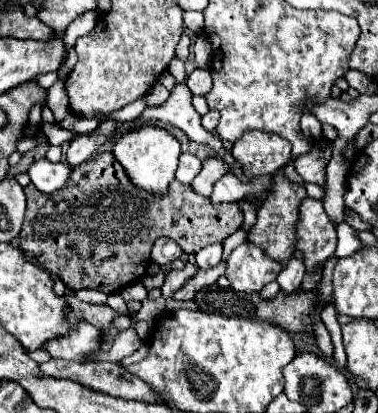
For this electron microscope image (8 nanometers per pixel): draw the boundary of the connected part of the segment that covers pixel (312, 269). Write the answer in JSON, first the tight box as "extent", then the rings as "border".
{"extent":[296,198,336,292],"border":[[[304,198],[300,204],[300,220],[296,226],[296,250],[304,252],[306,260],[306,276],[302,280],[302,290],[312,292],[322,278],[320,266],[326,258],[330,258],[336,250],[336,228],[330,224],[328,214],[320,200]]]}

